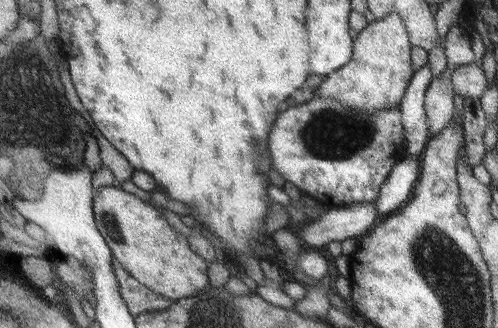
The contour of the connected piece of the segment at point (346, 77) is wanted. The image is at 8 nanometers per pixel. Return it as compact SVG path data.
M392 12L376 19L356 37L355 54L351 62L327 75L317 88L319 98L338 100L358 112L390 110L403 102L404 94L414 78L412 44L403 18Z

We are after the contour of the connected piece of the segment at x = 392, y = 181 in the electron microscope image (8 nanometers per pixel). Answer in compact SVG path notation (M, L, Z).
M408 156L392 167L388 178L382 183L380 195L373 200L381 218L399 210L398 208L410 198L420 176L420 164L418 157Z

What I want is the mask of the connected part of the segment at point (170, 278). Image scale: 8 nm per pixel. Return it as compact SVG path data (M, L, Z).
M112 185L99 188L92 204L96 227L103 233L115 262L124 266L140 283L172 302L195 296L208 284L209 266L204 257L192 251L189 239L174 232L150 202Z

